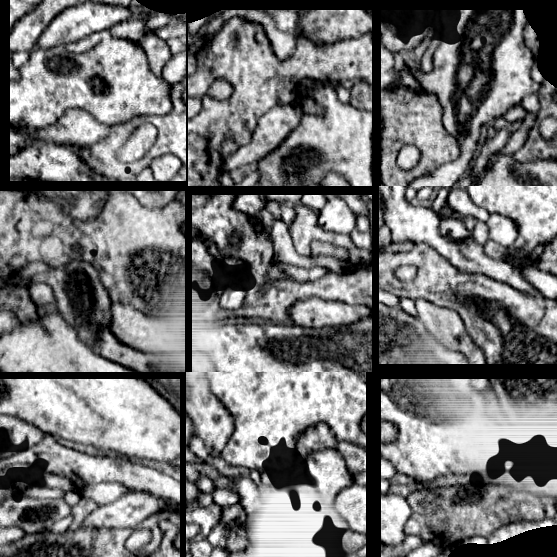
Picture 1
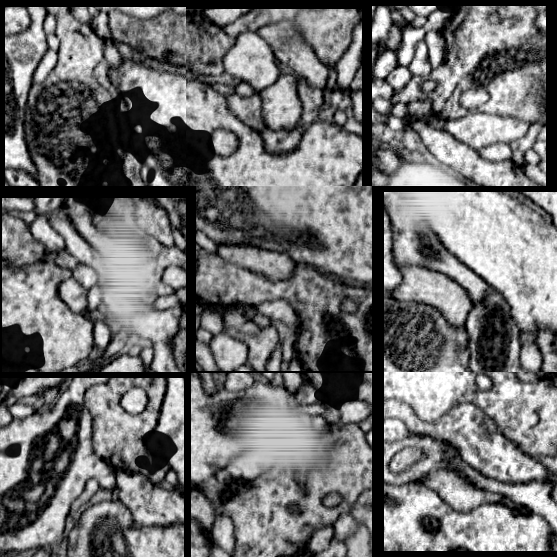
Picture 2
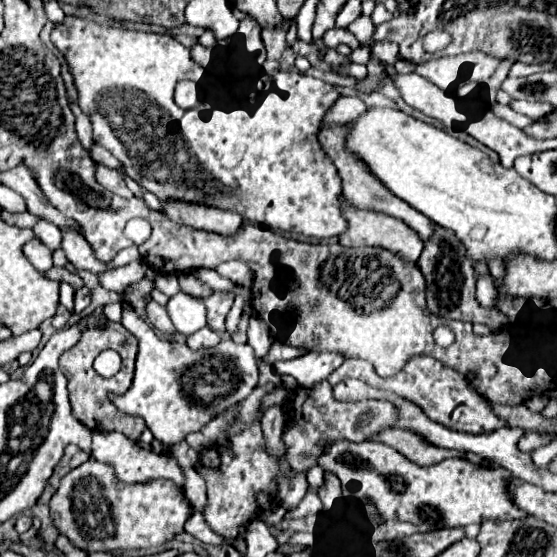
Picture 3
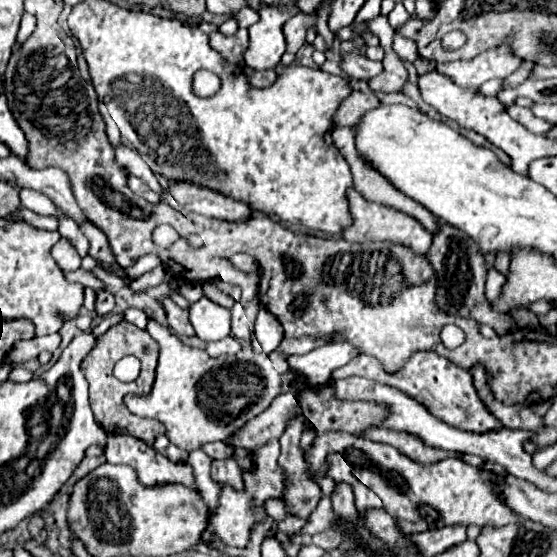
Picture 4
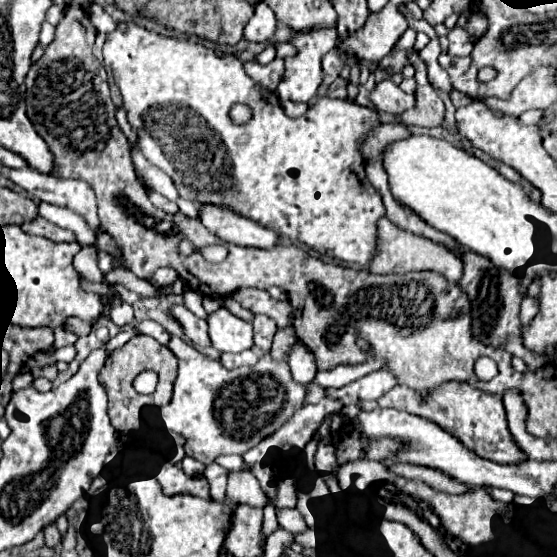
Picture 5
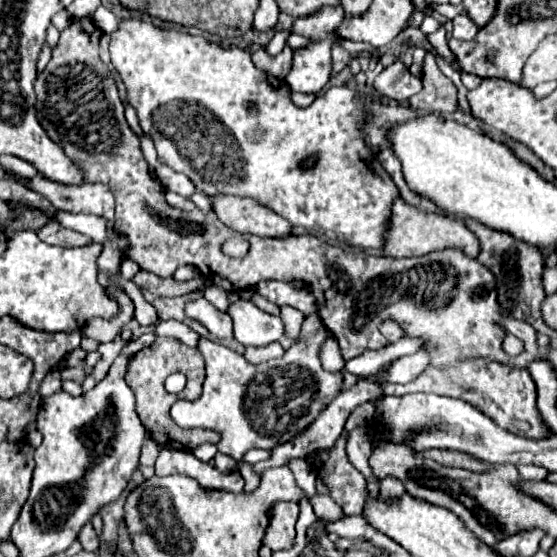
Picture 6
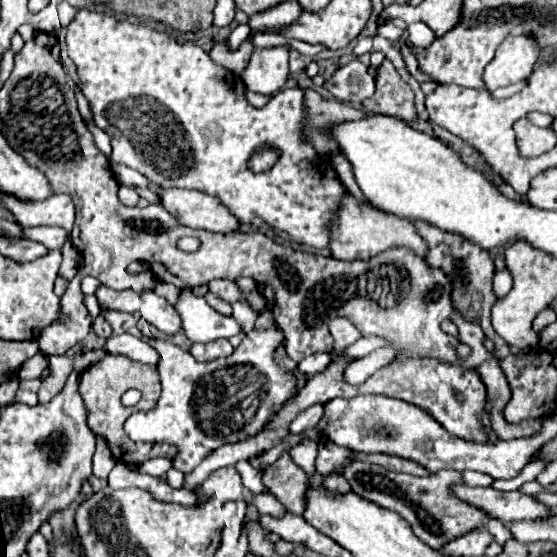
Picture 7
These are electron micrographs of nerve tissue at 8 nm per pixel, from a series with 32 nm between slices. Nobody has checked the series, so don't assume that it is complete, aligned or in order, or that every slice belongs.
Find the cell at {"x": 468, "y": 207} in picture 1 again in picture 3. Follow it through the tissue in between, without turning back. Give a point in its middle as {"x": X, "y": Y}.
{"x": 67, "y": 292}

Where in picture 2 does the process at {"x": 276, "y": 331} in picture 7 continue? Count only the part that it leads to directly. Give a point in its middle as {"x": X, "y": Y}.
{"x": 204, "y": 431}

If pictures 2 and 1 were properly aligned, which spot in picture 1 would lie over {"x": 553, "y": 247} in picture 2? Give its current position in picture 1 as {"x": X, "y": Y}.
{"x": 45, "y": 412}

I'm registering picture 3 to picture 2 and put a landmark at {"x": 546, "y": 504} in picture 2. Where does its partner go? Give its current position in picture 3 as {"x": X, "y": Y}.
{"x": 510, "y": 455}

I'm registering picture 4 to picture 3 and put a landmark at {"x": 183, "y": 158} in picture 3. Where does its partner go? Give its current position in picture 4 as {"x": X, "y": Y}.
{"x": 197, "y": 148}

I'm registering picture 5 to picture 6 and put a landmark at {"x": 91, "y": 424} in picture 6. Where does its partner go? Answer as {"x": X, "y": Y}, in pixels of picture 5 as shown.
{"x": 60, "y": 419}

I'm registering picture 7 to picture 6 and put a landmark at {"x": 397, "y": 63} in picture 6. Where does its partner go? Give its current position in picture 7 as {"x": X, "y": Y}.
{"x": 354, "y": 65}

